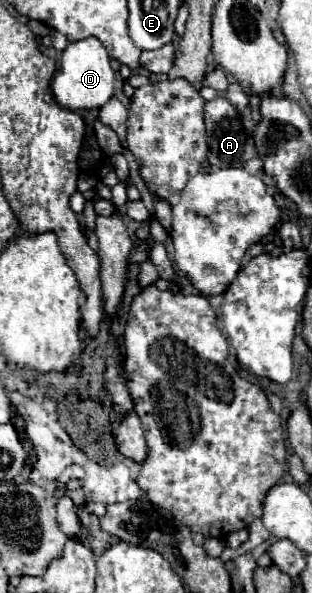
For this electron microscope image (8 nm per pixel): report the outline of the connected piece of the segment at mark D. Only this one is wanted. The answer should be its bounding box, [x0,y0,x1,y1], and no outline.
[50,36,114,110]

